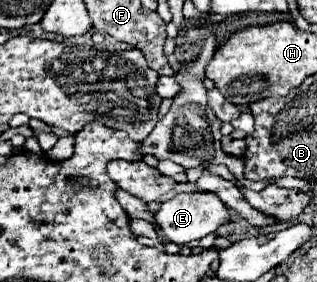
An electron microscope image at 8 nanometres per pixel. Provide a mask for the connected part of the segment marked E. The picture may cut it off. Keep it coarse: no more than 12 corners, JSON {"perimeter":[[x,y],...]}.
{"perimeter":[[212,192],[176,194],[154,212],[170,242],[186,246],[230,220]]}

